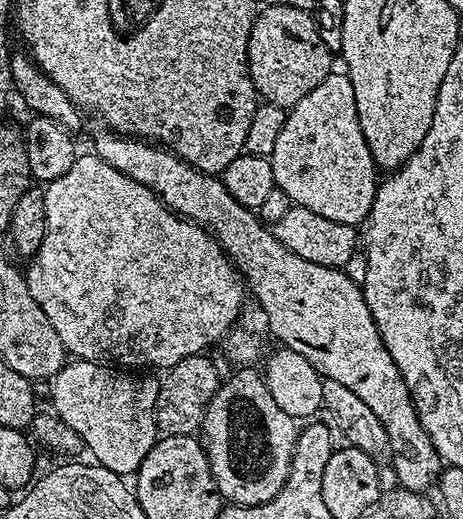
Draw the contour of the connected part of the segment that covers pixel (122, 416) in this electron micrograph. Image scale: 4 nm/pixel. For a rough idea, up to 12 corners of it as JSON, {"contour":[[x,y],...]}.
{"contour":[[68,360],[56,418],[99,465],[135,475],[158,437],[160,383]]}

